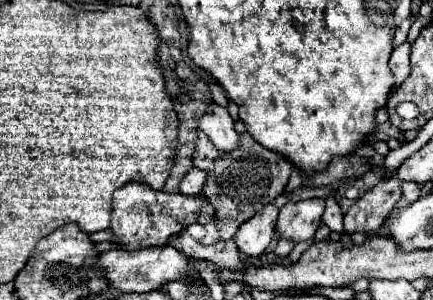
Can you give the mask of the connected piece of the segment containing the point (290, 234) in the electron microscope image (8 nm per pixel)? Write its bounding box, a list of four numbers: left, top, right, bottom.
[276,198,324,242]

